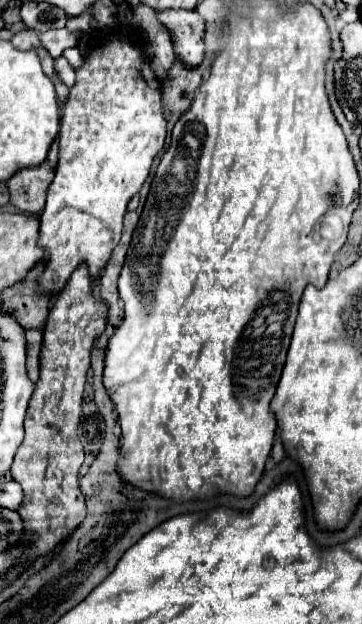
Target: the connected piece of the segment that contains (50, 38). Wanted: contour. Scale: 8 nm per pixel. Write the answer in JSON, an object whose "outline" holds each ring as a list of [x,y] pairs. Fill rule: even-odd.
{"outline":[[[67,28],[63,30],[49,30],[41,34],[43,46],[49,50],[53,58],[59,58],[65,48],[73,48],[79,44],[79,32],[71,32]]]}

